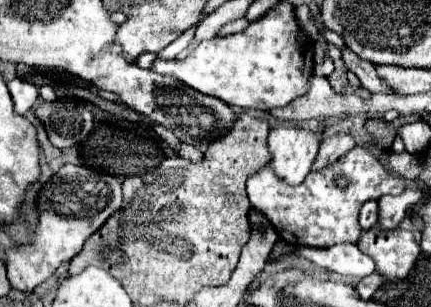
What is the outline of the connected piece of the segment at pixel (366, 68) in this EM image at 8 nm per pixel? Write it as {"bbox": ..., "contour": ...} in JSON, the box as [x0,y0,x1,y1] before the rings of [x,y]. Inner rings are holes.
{"bbox":[342,48,390,94],"contour":[[[344,48],[342,50],[342,60],[344,60],[344,66],[348,70],[352,70],[358,78],[360,78],[360,84],[362,88],[366,88],[368,92],[382,92],[382,94],[390,94],[388,88],[384,86],[384,82],[378,78],[374,66],[362,58],[358,58],[354,52],[350,52],[350,48]]]}

